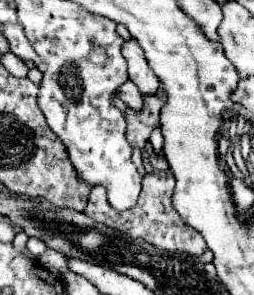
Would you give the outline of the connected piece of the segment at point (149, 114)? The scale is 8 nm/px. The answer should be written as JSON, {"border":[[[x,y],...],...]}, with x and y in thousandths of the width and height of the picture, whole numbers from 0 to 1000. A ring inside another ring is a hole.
{"border":[[[630,302],[606,322],[567,322],[567,363],[551,376],[496,369],[488,403],[496,403],[496,471],[528,505],[559,505],[575,478],[591,471],[606,437],[630,437],[630,376],[654,349],[654,322]]]}

